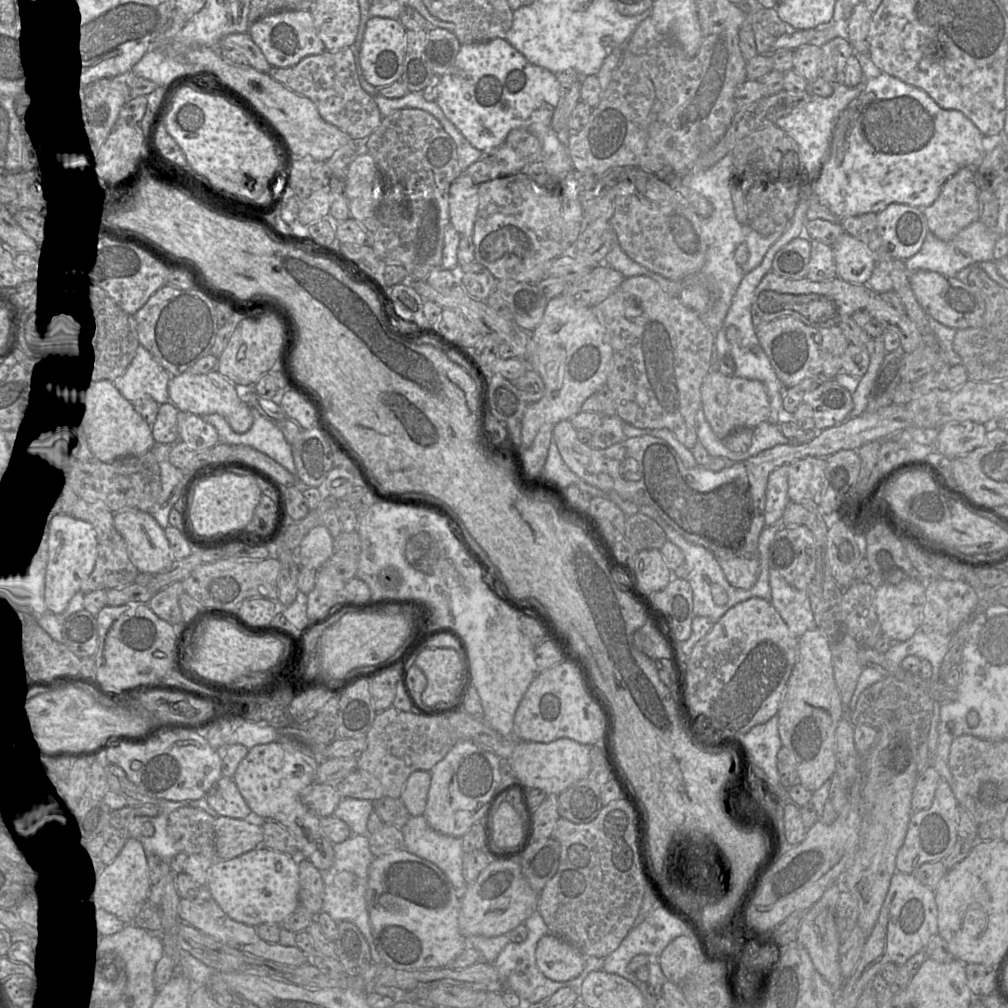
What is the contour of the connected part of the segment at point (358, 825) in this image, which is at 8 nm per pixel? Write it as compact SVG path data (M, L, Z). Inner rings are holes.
M341 798L332 816L344 821L352 835L367 835L367 821L373 811L370 800Z

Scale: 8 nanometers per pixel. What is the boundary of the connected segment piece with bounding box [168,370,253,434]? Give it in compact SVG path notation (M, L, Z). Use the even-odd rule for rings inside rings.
M216 370L202 375L186 371L178 376L172 376L168 383L168 394L169 401L176 406L178 411L201 417L219 414L238 434L247 432L253 424L252 408L238 396L235 385Z

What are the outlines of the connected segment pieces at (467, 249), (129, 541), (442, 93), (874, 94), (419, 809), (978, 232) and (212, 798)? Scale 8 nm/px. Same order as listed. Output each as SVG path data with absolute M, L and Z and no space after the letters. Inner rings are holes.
M463 173L449 189L450 225L461 236L457 251L458 267L461 269L475 262L472 233L478 207L478 185Z
M136 508L122 509L114 513L113 523L125 542L130 561L139 573L157 574L171 566L174 556L164 529L149 512Z
M496 38L461 45L453 65L440 78L435 102L446 118L480 151L492 151L504 144L509 132L513 129L527 129L540 141L541 163L544 164L551 178L561 183L569 173L573 172L567 146L558 139L557 132L551 127L551 120L562 94L563 91L555 73L530 63L506 39Z
M881 73L876 78L865 79L860 94L837 116L826 159L811 184L811 192L840 219L877 213L891 203L926 208L937 199L944 183L958 169L979 163L985 153L984 137L960 111L943 109L923 90Z
M417 770L408 777L399 799L411 817L424 814L430 783L430 771Z
M976 220L959 231L951 240L943 241L928 232L926 239L917 254L905 260L910 273L918 270L937 272L946 277L956 277L956 274L967 266L985 261L993 261L993 249L999 238L997 232Z
M222 776L209 790L205 798L218 815L247 821L264 820L257 819L252 814L232 777Z

